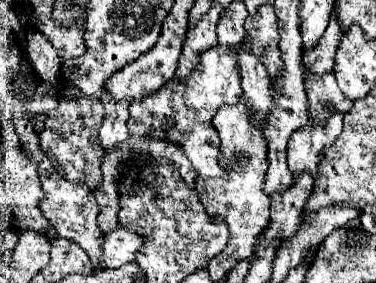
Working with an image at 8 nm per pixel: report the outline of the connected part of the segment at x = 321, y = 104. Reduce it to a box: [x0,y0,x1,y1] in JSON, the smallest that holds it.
[304,71,352,123]

